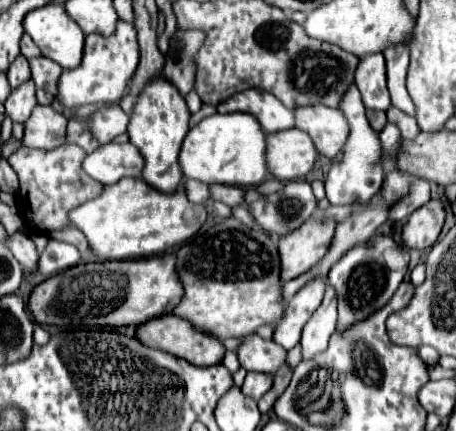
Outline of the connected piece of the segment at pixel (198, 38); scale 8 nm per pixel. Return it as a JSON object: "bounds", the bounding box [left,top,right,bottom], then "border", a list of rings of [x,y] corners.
{"bounds":[163,29,205,95],"border":[[[177,29],[169,39],[163,77],[169,79],[181,95],[187,95],[195,85],[195,55],[205,43],[205,33],[199,29]]]}

